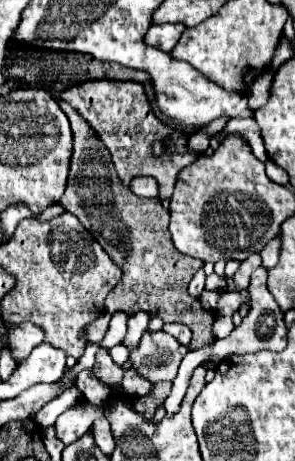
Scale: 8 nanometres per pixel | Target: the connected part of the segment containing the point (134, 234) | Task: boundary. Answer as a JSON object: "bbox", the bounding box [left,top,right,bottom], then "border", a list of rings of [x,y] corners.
{"bbox":[57,100,217,350],"border":[[[63,100],[57,102],[69,116],[73,130],[71,172],[67,190],[59,204],[81,220],[81,224],[95,236],[95,240],[123,272],[121,282],[105,298],[105,310],[109,314],[125,312],[127,316],[147,312],[151,318],[159,316],[163,322],[181,322],[193,332],[189,350],[213,344],[213,322],[217,316],[209,310],[203,312],[201,304],[187,294],[187,284],[203,262],[177,252],[167,228],[169,210],[161,204],[161,200],[139,198],[125,188],[111,162],[111,152],[99,140],[95,130],[69,104]]]}

